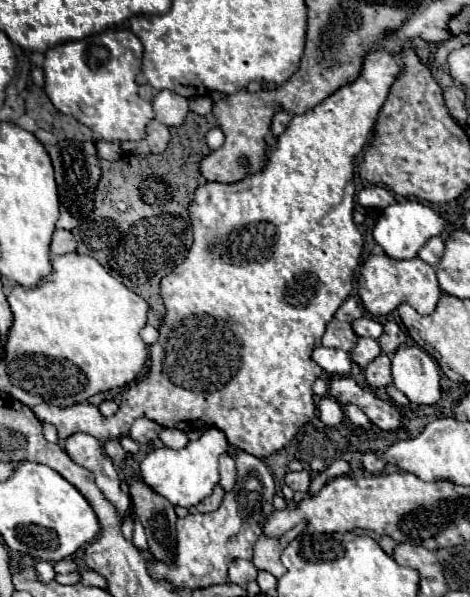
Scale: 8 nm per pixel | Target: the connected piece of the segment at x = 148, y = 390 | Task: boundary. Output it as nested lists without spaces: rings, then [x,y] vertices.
[[[373,50],[369,54],[365,54],[363,58],[363,68],[357,76],[357,80],[353,80],[351,84],[341,86],[339,90],[335,90],[331,96],[327,96],[321,104],[317,104],[313,110],[293,116],[293,120],[289,122],[289,126],[285,128],[285,132],[281,136],[277,136],[275,146],[271,146],[267,150],[267,158],[265,158],[265,168],[259,170],[257,174],[249,174],[239,182],[233,184],[221,184],[221,182],[207,182],[203,186],[197,188],[195,192],[195,200],[189,208],[191,220],[193,220],[193,246],[188,250],[189,254],[181,266],[175,266],[171,274],[167,274],[165,278],[161,278],[161,298],[165,302],[167,308],[167,316],[163,320],[163,326],[159,328],[161,336],[159,342],[149,346],[149,356],[151,356],[151,370],[147,380],[131,384],[125,392],[123,392],[123,400],[121,406],[117,410],[117,414],[113,418],[103,418],[97,410],[97,406],[93,404],[75,404],[69,408],[59,408],[55,404],[37,404],[31,410],[35,412],[35,416],[41,422],[49,422],[57,428],[59,432],[59,440],[69,438],[71,434],[77,432],[85,432],[95,436],[101,442],[107,442],[111,438],[121,438],[125,434],[129,434],[131,424],[139,418],[145,416],[153,422],[157,422],[159,426],[165,428],[179,428],[183,432],[191,432],[191,430],[203,430],[203,428],[219,428],[221,432],[225,432],[229,444],[233,448],[245,450],[253,456],[269,456],[273,452],[277,452],[279,448],[283,448],[295,434],[297,430],[311,422],[315,418],[315,400],[313,400],[313,382],[315,378],[319,378],[323,374],[323,370],[311,360],[311,352],[321,346],[321,336],[325,332],[325,324],[333,318],[333,314],[337,312],[337,308],[345,302],[345,298],[351,294],[353,290],[353,270],[359,264],[361,258],[361,250],[363,250],[363,236],[359,234],[355,222],[353,222],[353,202],[355,202],[355,184],[353,184],[353,172],[355,172],[355,158],[363,152],[371,130],[375,126],[377,114],[383,106],[383,102],[387,100],[389,88],[395,82],[395,78],[399,76],[401,68],[395,62],[395,56],[391,52],[385,50]]]

